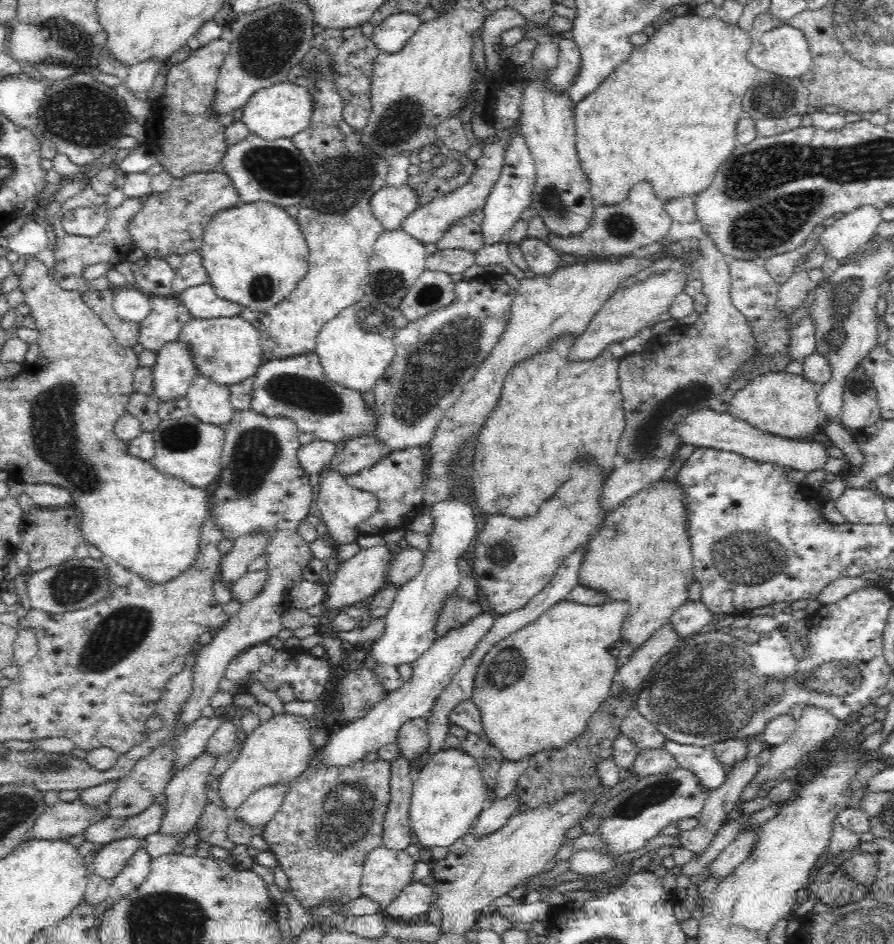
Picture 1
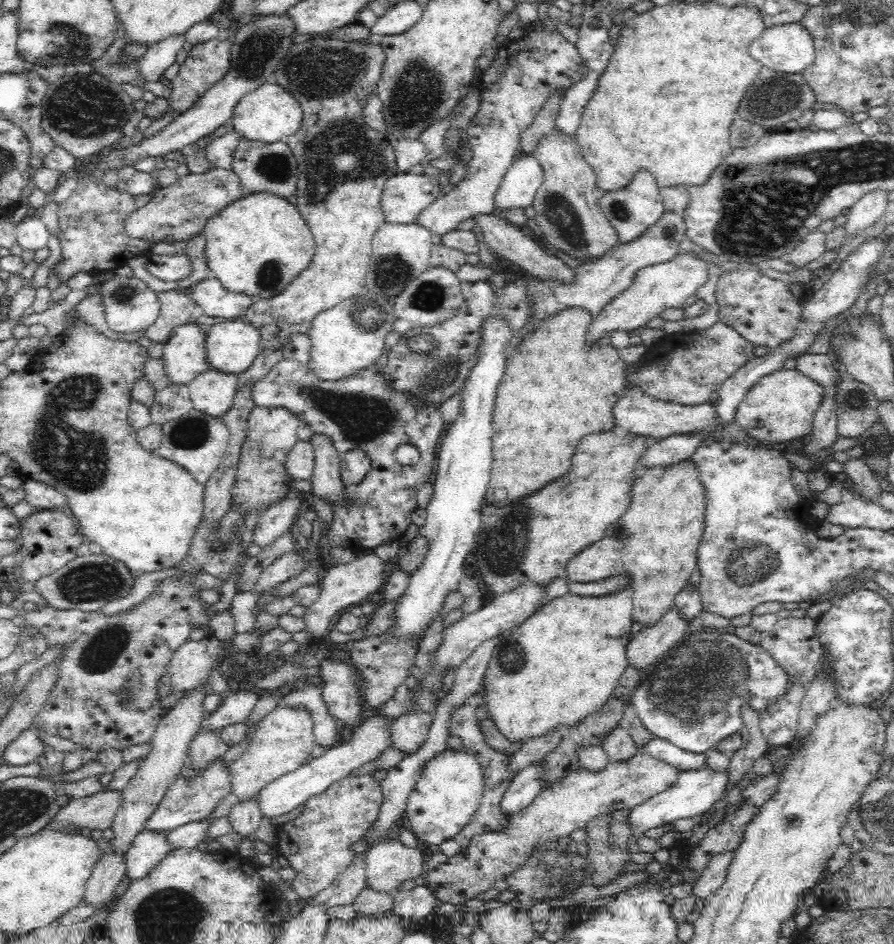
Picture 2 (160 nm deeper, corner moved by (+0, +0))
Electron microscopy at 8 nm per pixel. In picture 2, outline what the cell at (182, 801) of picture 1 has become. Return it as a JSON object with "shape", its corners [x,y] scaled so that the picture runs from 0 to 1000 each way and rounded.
{"shape":[[[248,771],[244,774],[225,772],[216,780],[211,792],[211,804],[218,816],[228,816],[256,793],[256,790],[246,782],[247,773]]]}

